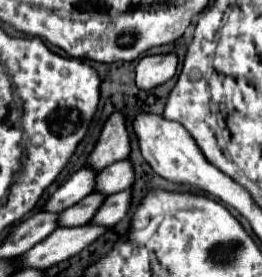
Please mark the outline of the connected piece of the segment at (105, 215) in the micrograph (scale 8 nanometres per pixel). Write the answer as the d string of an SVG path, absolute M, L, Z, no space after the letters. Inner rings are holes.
M122 190L120 194L108 196L108 200L102 204L102 208L98 210L98 214L92 218L94 222L102 222L106 226L114 226L118 224L122 218L126 218L128 210L132 206L132 190Z

